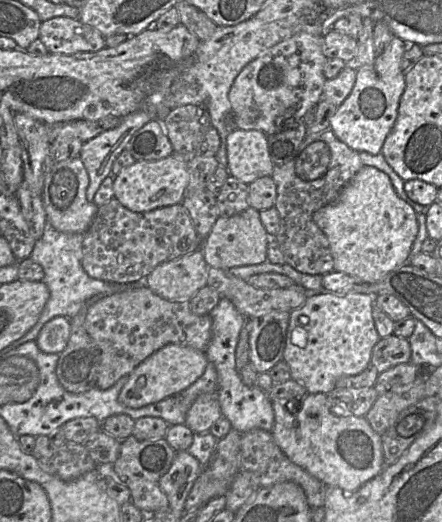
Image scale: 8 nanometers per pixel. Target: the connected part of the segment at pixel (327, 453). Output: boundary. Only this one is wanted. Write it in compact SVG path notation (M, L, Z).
M324 393L307 394L296 413L287 409L285 399L272 400L274 426L270 431L275 443L296 465L317 478L326 486L338 487L352 492L378 476L384 468L382 436L376 433L367 419L347 413L342 407L332 407L328 395Z

